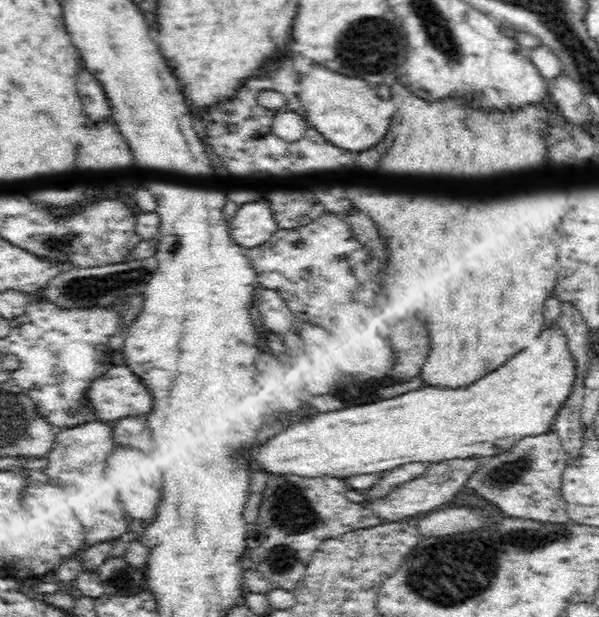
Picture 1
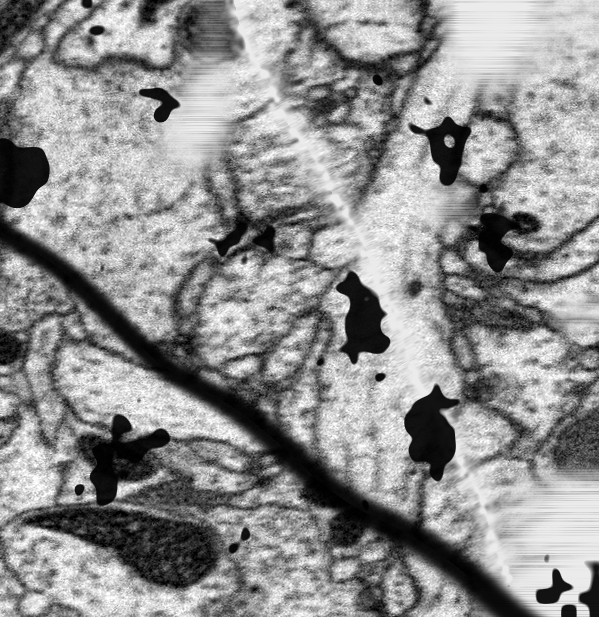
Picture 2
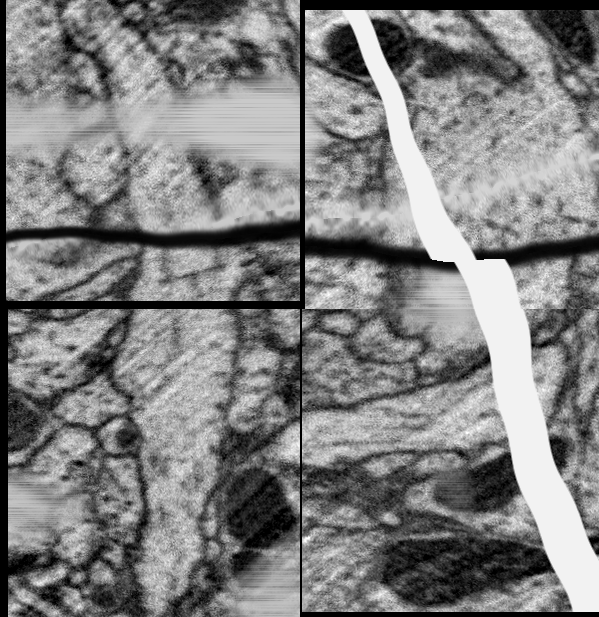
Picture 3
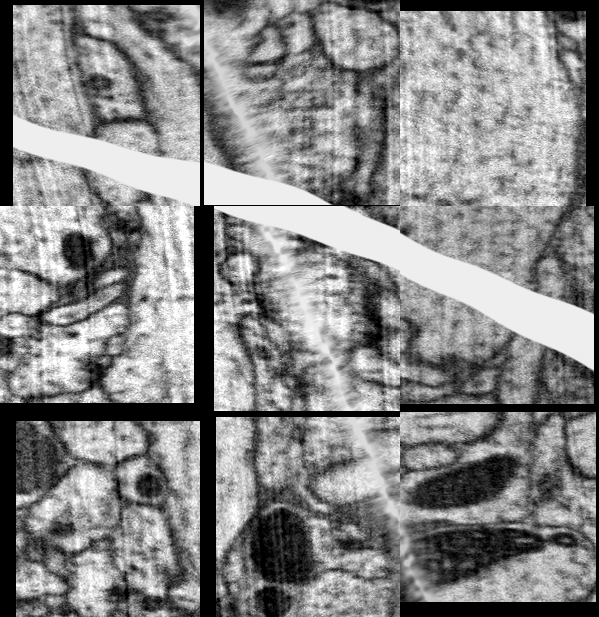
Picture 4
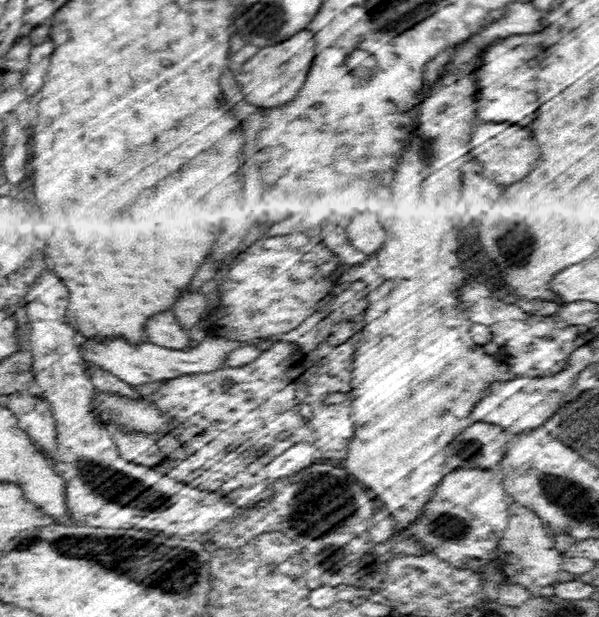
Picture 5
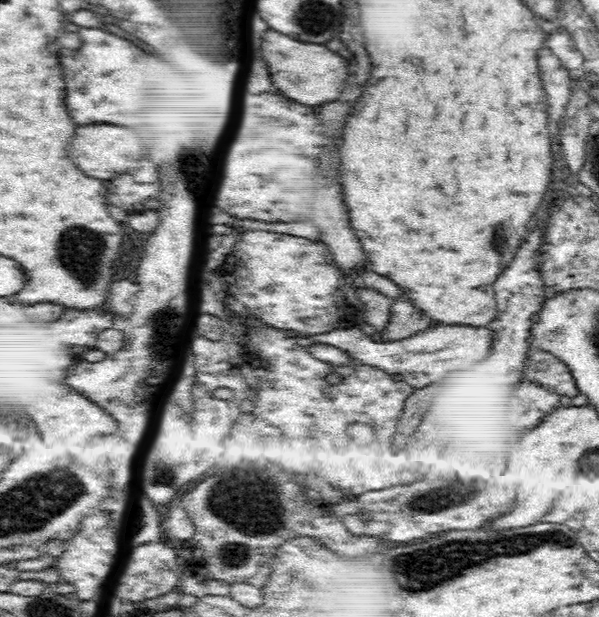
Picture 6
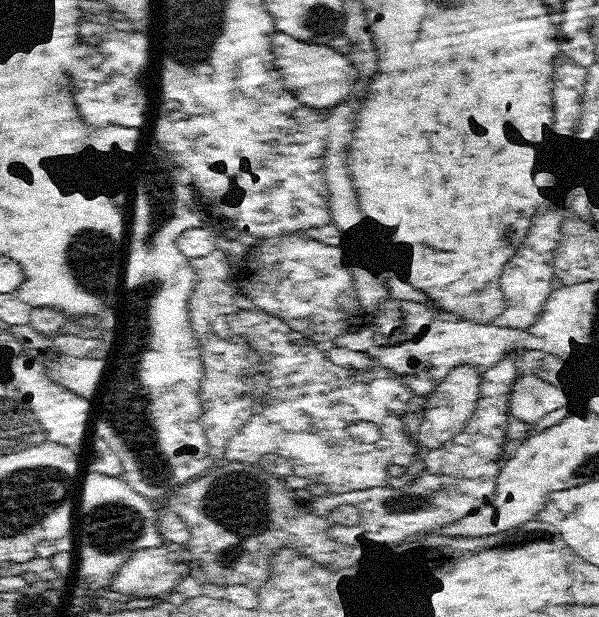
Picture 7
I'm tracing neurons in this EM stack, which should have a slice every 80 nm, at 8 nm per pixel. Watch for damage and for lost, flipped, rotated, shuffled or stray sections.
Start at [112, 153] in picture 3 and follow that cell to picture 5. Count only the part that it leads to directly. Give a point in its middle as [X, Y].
[507, 153]

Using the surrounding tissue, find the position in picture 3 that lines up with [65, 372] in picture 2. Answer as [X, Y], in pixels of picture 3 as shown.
[571, 370]

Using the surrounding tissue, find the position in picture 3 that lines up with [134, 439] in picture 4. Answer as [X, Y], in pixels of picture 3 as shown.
[107, 405]

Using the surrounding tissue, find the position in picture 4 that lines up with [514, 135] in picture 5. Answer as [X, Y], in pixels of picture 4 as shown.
[112, 135]

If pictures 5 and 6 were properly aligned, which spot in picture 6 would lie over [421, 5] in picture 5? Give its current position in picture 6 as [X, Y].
[194, 17]

